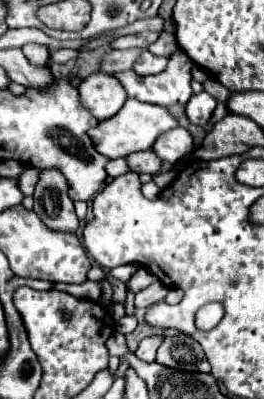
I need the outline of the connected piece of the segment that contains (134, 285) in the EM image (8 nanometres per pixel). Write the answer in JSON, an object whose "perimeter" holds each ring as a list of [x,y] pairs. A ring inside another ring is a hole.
{"perimeter":[[[140,268],[140,270],[132,276],[132,280],[128,282],[128,288],[132,288],[134,292],[138,292],[138,290],[142,290],[142,288],[146,288],[146,286],[154,284],[156,280],[158,280],[158,278],[156,278],[154,274],[146,272],[146,268]]]}

